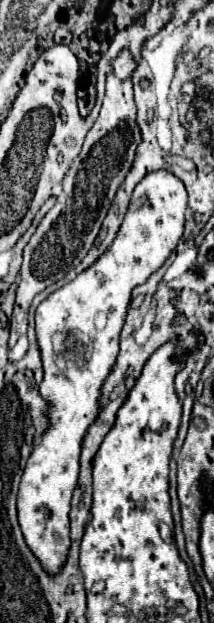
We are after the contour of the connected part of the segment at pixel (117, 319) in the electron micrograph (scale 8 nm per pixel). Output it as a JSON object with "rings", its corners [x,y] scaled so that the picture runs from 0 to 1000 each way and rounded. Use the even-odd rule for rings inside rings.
{"rings":[[[738,273],[673,283],[673,289],[626,302],[598,340],[579,347],[579,356],[505,398],[495,408],[467,411],[458,421],[439,421],[411,433],[364,440],[336,453],[290,459],[280,465],[243,469],[178,494],[168,494],[168,546],[196,568],[196,587],[206,587],[206,610],[187,616],[187,632],[224,645],[224,690],[196,697],[196,709],[159,716],[131,745],[112,751],[103,770],[93,770],[93,790],[84,790],[84,835],[121,864],[121,873],[168,889],[168,896],[196,902],[206,915],[271,918],[299,902],[327,880],[327,799],[364,777],[364,751],[374,751],[374,722],[393,697],[411,693],[411,684],[449,677],[467,665],[467,632],[477,616],[523,597],[551,571],[551,539],[579,523],[589,498],[607,488],[607,469],[617,462],[654,459],[701,446],[804,408],[804,401],[832,395],[850,372],[860,372],[860,347],[869,347],[869,302],[850,289],[832,289],[804,276]],[[299,536],[290,549],[262,549],[262,539]],[[280,575],[299,581],[346,581],[364,594],[280,594]]]}

